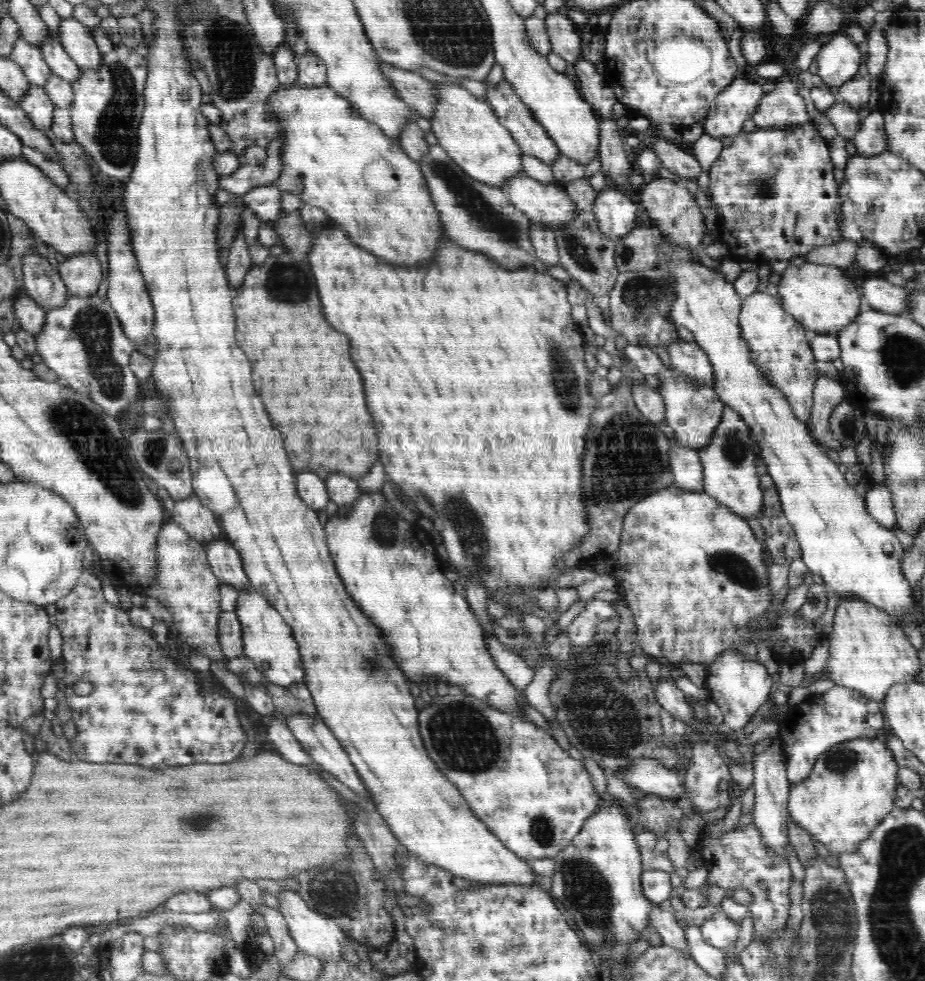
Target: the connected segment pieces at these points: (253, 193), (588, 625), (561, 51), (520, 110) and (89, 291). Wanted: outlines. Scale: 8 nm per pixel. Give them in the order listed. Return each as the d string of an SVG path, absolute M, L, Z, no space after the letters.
M273 184L258 185L242 196L242 205L250 208L262 223L275 223L283 214L281 191Z
M588 599L584 610L567 626L567 636L576 654L590 647L596 636L596 626L603 620L618 618L611 603L600 599Z
M564 10L547 13L545 27L552 43L551 52L558 54L564 60L574 62L582 57L583 42L576 33L576 24Z
M488 79L484 81L487 86L487 103L492 107L494 114L500 119L500 124L505 126L515 138L521 151L524 154L535 156L551 166L555 158L560 156L559 148L552 138L550 138L546 129L538 122L538 119L534 118L532 111L528 110L528 106L516 95L516 91L512 89L512 85L506 79L496 84L490 82Z
M95 254L66 257L56 270L69 294L80 298L96 295L100 282L104 280L102 264Z

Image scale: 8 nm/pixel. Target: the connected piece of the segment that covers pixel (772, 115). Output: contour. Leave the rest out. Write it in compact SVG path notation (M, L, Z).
M788 76L775 82L775 88L767 92L760 101L753 120L757 127L763 129L773 129L781 126L802 125L810 122L808 110L804 103L804 98L798 94L796 84Z

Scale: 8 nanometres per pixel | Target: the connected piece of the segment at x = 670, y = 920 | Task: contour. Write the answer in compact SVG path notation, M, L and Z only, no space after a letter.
M653 903L649 912L649 926L662 936L664 944L680 954L689 954L683 928L675 913L663 910L657 903Z

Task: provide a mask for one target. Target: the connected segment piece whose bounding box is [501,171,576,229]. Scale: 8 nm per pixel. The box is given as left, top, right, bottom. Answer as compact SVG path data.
M524 171L508 179L501 190L508 195L512 205L524 212L531 222L540 223L548 229L554 228L554 226L564 226L576 218L576 203L568 198L563 188L555 183L539 182L526 175Z

